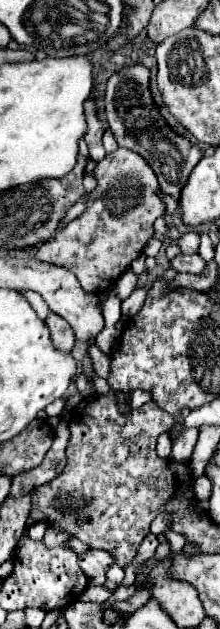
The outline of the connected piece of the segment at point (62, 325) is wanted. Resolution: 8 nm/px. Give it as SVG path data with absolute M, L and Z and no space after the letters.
M52 311L48 313L46 317L46 325L52 333L52 341L54 341L54 347L60 349L60 351L72 351L74 347L74 333L72 333L72 327L66 323L66 319L62 319L60 315L54 315Z

